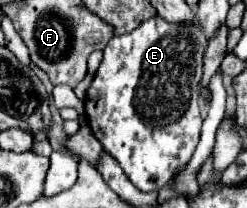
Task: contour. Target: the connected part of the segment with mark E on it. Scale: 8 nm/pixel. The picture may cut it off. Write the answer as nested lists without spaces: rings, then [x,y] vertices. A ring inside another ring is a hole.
[[[161,17],[147,19],[135,31],[113,37],[103,49],[103,61],[87,89],[85,115],[93,129],[93,135],[101,143],[103,151],[113,157],[129,181],[141,191],[157,191],[167,185],[177,169],[191,159],[201,131],[201,107],[199,107],[199,81],[203,77],[203,51],[205,35],[195,25],[173,25]]]

